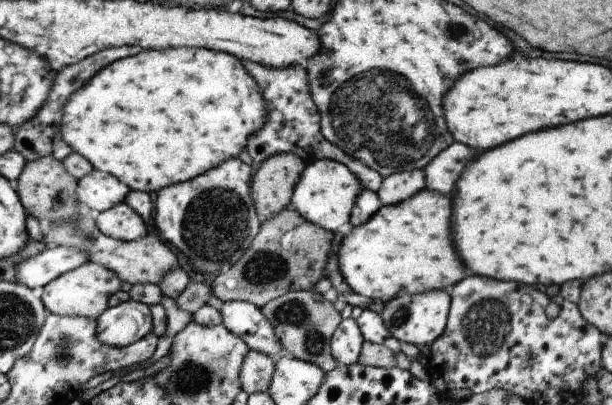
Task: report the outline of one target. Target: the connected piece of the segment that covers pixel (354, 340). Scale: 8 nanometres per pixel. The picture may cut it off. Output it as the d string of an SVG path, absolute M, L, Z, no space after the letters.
M351 317L342 318L329 344L331 356L337 363L345 366L357 363L363 340L355 320Z

